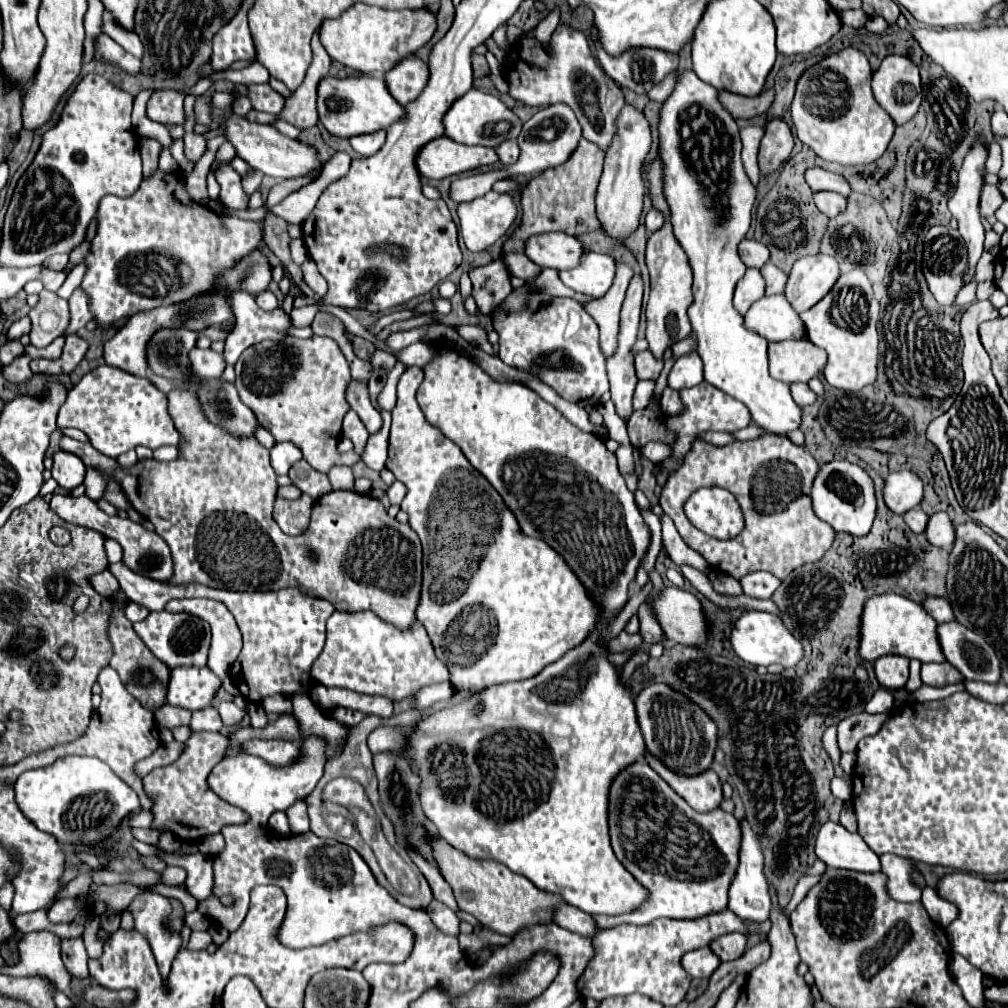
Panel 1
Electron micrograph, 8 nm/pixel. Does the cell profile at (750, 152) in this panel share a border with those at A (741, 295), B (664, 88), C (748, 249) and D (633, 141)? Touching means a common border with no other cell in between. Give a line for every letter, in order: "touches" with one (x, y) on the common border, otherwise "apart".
A: apart
B: apart
C: apart
D: apart

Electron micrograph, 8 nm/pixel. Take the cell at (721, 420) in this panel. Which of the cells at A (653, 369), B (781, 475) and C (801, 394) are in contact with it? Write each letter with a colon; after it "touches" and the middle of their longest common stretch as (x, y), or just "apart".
A: apart
B: touches (684, 458)
C: apart

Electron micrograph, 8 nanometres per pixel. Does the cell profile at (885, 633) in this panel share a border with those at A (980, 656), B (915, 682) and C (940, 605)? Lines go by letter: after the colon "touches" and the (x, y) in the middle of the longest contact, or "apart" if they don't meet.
A: touches (940, 643)
B: touches (916, 659)
C: touches (930, 613)

